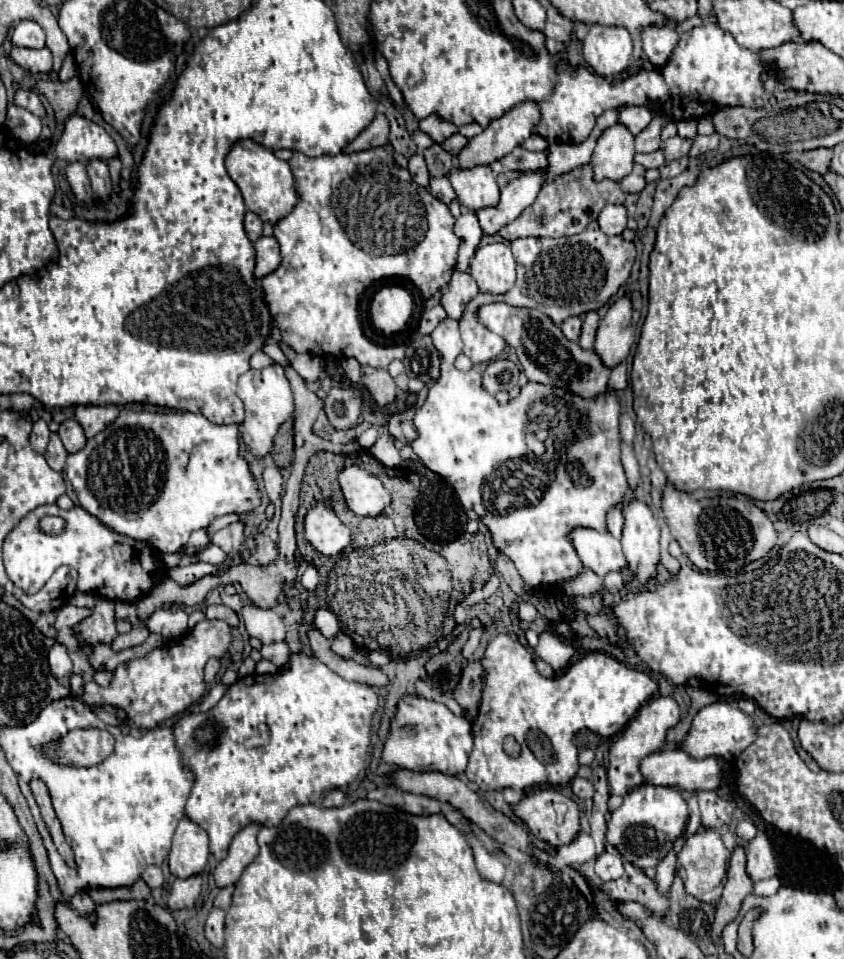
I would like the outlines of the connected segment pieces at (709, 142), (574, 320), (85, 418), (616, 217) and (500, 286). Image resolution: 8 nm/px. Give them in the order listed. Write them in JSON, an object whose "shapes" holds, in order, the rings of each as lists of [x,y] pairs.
{"shapes":[[[[712,134],[712,136],[696,136],[694,140],[694,146],[690,150],[690,156],[700,156],[700,154],[706,154],[710,150],[716,150],[718,148],[718,142],[720,142],[720,134]]],[[[572,316],[570,320],[564,320],[560,328],[562,328],[562,334],[564,334],[568,340],[578,342],[578,338],[580,338],[580,326],[582,326],[582,320],[580,320],[578,316]]],[[[114,404],[78,406],[76,412],[74,412],[74,420],[78,420],[78,424],[82,424],[86,438],[92,438],[98,432],[102,432],[102,428],[112,424],[116,420],[116,416],[118,416],[118,408]]],[[[608,204],[598,216],[598,224],[600,224],[600,230],[608,236],[622,234],[626,230],[626,208]]],[[[488,244],[476,250],[470,274],[478,288],[488,294],[506,294],[516,282],[516,260],[506,244]]]]}

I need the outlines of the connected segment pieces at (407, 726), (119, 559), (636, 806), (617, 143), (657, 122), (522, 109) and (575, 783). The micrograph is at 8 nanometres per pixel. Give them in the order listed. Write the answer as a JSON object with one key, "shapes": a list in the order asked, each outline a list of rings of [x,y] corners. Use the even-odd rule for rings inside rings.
{"shapes":[[[[404,694],[396,704],[390,732],[382,748],[382,760],[408,770],[458,774],[466,770],[472,752],[472,728],[464,716],[452,714],[444,704],[416,694]]],[[[42,504],[30,510],[18,526],[6,536],[4,548],[4,566],[10,580],[22,588],[26,594],[38,592],[60,566],[72,566],[78,572],[76,588],[80,592],[102,594],[106,600],[116,602],[136,602],[146,596],[164,576],[162,560],[156,556],[156,550],[148,540],[134,540],[114,532],[110,526],[102,524],[96,516],[86,512],[82,506],[62,510],[56,504]],[[46,514],[62,516],[66,520],[66,530],[58,536],[48,536],[40,532],[38,520]]],[[[644,784],[624,796],[618,810],[612,812],[608,822],[606,840],[634,866],[656,866],[672,848],[674,840],[684,834],[688,822],[688,806],[678,790],[666,786]]],[[[616,124],[602,132],[596,142],[590,166],[594,172],[594,180],[616,180],[620,182],[624,176],[632,172],[634,160],[634,136],[626,126]]],[[[654,114],[652,122],[636,136],[636,152],[642,152],[642,154],[650,154],[654,150],[660,148],[662,140],[660,140],[660,130],[662,130],[662,124],[666,122],[668,118],[664,114]]],[[[524,102],[516,108],[512,108],[510,112],[506,112],[502,118],[490,122],[482,134],[474,136],[468,140],[468,144],[460,150],[458,158],[458,168],[474,168],[474,166],[488,166],[494,160],[500,160],[502,156],[506,156],[508,152],[512,152],[516,146],[520,146],[526,138],[532,136],[532,128],[540,122],[540,110],[534,102]]],[[[574,778],[574,780],[572,780],[572,792],[574,792],[578,798],[582,798],[582,800],[590,800],[592,794],[594,794],[594,788],[592,788],[592,784],[590,784],[588,780],[584,780],[584,778]]]]}

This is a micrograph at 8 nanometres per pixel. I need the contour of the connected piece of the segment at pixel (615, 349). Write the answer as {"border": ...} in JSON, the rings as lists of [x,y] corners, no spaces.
{"border":[[[626,290],[624,296],[618,298],[608,308],[604,318],[600,318],[594,350],[598,352],[602,362],[612,368],[618,362],[626,360],[632,342],[634,342],[632,300],[630,300],[630,290]]]}

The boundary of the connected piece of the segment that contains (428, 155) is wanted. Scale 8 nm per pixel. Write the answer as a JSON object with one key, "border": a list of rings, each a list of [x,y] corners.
{"border":[[[432,144],[422,152],[430,176],[446,176],[454,168],[454,158],[440,144]]]}

